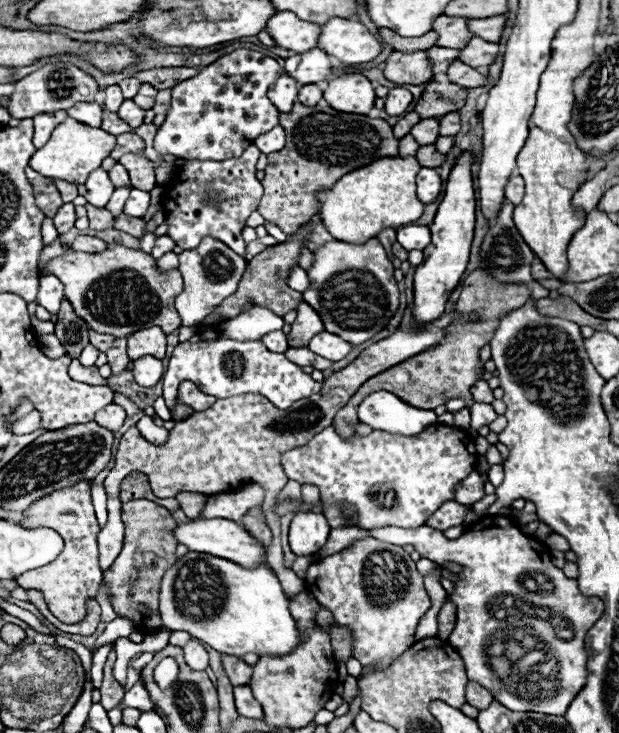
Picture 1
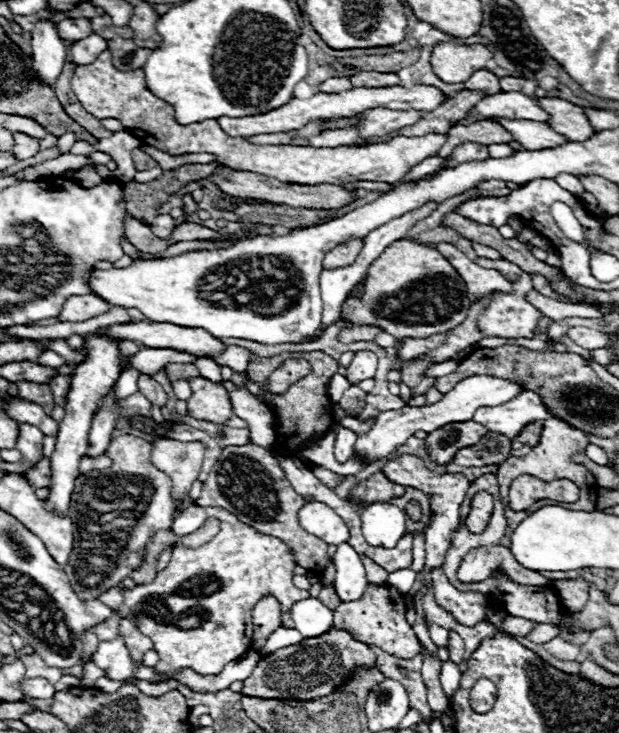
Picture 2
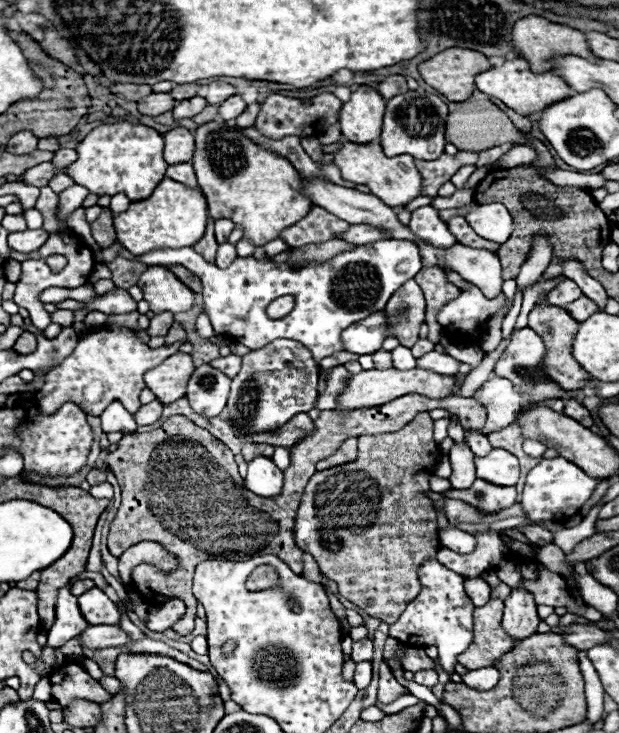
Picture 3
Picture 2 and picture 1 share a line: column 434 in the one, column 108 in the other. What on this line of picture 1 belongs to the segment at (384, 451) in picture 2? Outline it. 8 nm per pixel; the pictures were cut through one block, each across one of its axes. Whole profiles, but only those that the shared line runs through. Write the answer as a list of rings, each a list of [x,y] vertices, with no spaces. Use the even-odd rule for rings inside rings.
[[[108,404],[108,406],[104,406],[102,410],[96,412],[96,422],[102,428],[108,428],[112,432],[116,432],[124,424],[124,420],[126,420],[126,412],[118,404]]]

